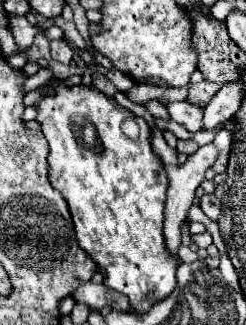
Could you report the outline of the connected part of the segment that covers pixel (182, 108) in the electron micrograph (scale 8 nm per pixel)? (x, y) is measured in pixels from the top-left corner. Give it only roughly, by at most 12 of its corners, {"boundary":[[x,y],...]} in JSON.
{"boundary":[[187,101],[167,103],[173,121],[201,131],[203,109]]}

